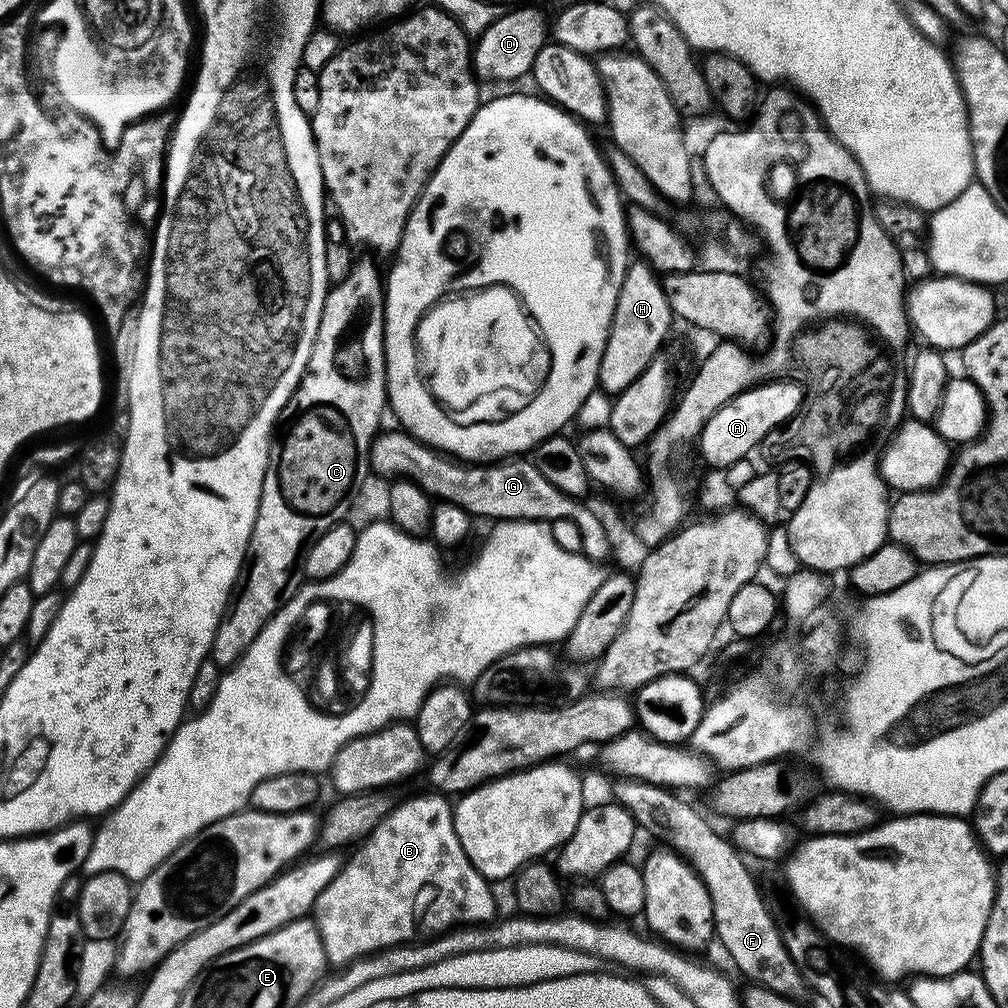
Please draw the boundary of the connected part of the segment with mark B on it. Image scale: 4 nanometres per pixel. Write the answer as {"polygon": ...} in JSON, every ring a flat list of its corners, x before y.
{"polygon":[[428,790,425,796,401,799,392,813,369,834,349,860,343,861,340,873,318,894,314,919,322,934,329,965,347,966,365,956,411,945,417,938,435,938,457,926,484,926,497,919,493,885,466,858,462,842,454,830,453,809,449,797]]}

